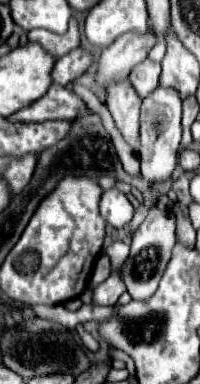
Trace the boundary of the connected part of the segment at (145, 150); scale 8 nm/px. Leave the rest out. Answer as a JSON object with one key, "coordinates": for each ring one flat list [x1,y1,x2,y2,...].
{"coordinates":[[158,86,152,94,148,94,142,100,142,114,140,114,140,164,142,164,142,176,152,182,160,184,164,180,170,180,172,170,176,168,176,152,180,146,182,136,182,98,174,88,162,88]]}

